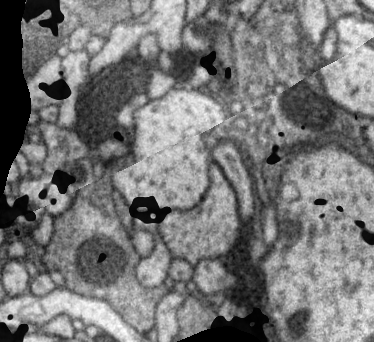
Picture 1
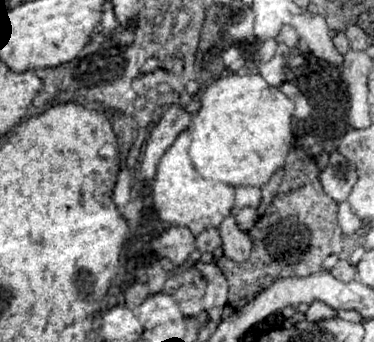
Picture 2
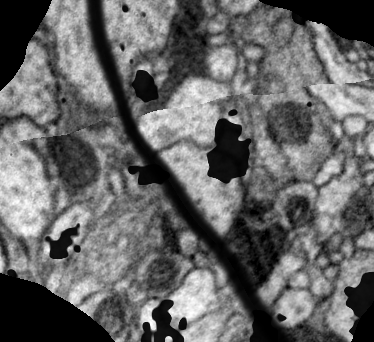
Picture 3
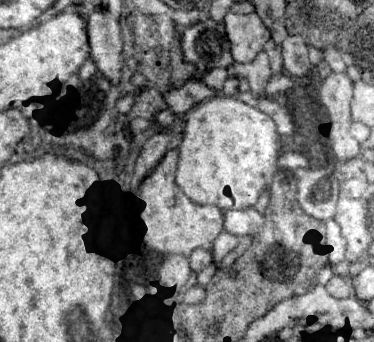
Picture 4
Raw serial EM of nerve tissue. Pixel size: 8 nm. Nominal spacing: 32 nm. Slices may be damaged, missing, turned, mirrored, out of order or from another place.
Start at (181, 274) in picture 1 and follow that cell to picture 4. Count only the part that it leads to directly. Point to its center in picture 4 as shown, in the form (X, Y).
(200, 259)

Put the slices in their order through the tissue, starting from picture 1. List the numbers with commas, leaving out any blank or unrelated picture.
1, 2, 3, 4

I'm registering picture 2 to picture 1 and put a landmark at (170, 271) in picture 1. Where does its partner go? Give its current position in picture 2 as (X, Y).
(217, 244)

